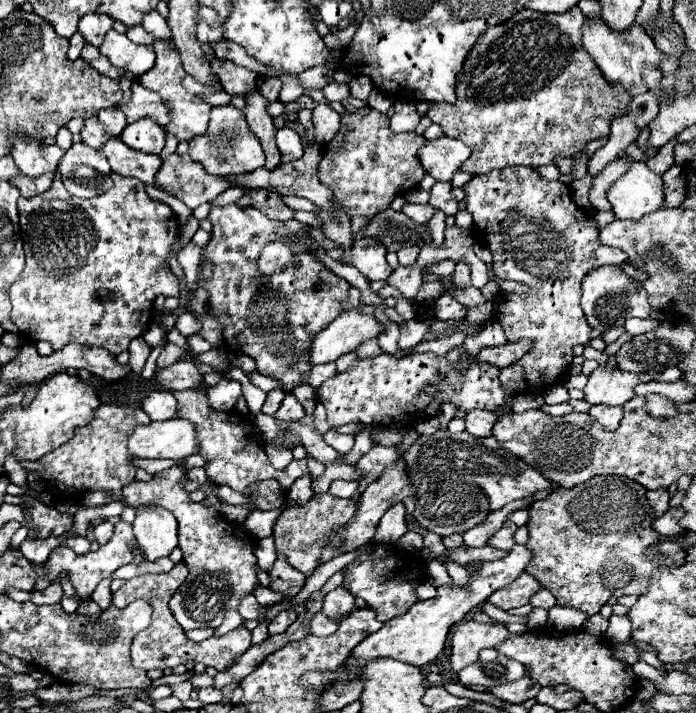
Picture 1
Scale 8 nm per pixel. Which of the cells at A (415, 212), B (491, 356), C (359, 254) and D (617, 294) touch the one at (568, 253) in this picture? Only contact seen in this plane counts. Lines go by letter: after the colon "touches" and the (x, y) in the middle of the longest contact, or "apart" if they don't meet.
A: apart
B: touches (525, 354)
C: apart
D: touches (580, 295)

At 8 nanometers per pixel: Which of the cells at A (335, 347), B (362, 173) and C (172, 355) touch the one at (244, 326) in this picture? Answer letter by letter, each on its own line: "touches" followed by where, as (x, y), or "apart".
A: touches (317, 333)
B: apart
C: apart

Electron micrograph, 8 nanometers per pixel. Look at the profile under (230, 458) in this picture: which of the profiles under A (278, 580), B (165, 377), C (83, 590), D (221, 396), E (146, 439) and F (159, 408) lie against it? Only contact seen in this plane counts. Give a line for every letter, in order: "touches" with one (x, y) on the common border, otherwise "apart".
A: apart
B: touches (187, 388)
C: apart
D: touches (211, 406)
E: touches (194, 430)
F: touches (177, 404)

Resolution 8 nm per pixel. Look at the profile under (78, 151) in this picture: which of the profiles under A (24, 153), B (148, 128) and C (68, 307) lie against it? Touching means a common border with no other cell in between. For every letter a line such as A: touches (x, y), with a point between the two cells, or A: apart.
A: touches (59, 161)
B: apart
C: touches (98, 195)

